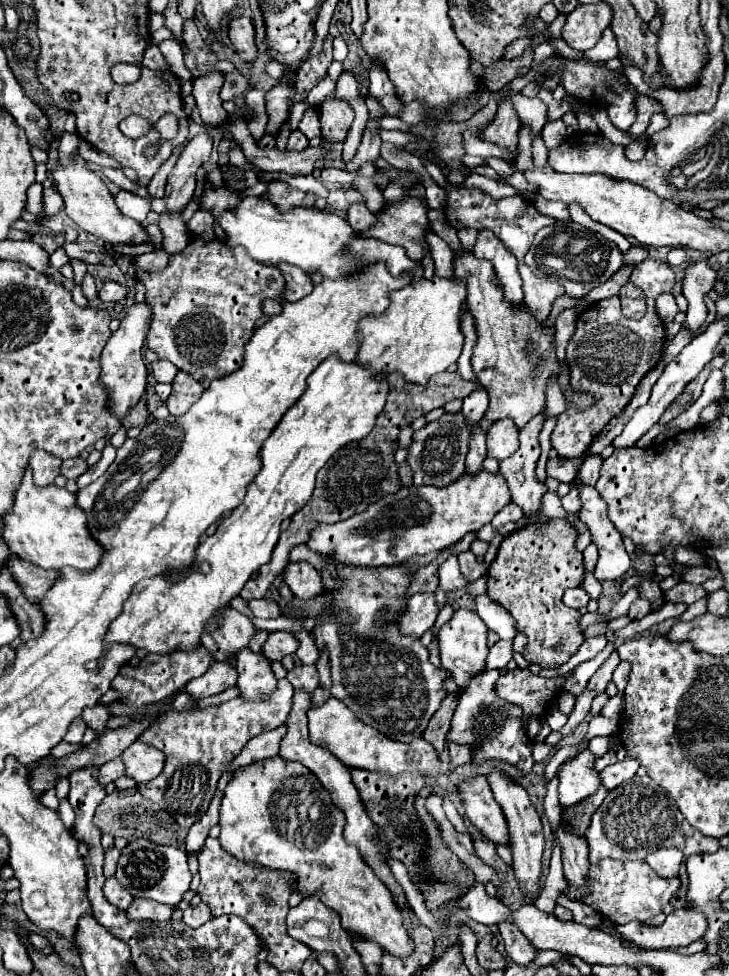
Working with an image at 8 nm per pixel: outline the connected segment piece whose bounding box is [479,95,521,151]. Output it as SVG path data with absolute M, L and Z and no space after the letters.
M511 95L499 99L495 119L479 133L483 139L499 143L499 147L507 147L507 151L517 149L517 133L519 133L519 115L515 115L515 107L511 103Z

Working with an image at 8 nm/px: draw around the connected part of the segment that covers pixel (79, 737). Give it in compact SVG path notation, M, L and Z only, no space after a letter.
M77 717L77 719L75 719L75 723L71 723L71 727L67 729L67 735L63 737L63 741L72 744L80 744L83 740L86 729L87 725L85 724L85 721L83 721L81 717Z

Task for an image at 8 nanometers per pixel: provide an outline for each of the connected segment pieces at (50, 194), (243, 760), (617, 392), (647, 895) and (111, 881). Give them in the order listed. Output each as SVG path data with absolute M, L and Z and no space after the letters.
M45 189L43 195L45 195L45 217L55 215L61 209L61 197L59 197L59 193L55 189Z
M287 723L281 725L279 729L273 729L269 733L263 733L263 735L257 735L255 739L250 739L247 743L247 747L243 747L241 753L229 763L227 771L223 773L221 779L219 779L217 788L224 791L224 788L229 782L231 773L237 769L237 767L244 767L255 761L261 761L261 759L267 759L267 757L275 757L279 753L279 743L283 739L283 735L287 733Z
M645 259L635 267L631 281L637 287L641 287L647 297L647 313L643 319L633 321L633 319L623 317L617 297L597 301L595 305L583 309L577 317L577 329L567 345L571 387L573 391L595 395L597 401L589 409L575 411L571 407L559 415L553 435L551 435L551 445L557 449L559 457L565 457L565 459L583 457L587 453L587 447L591 445L591 439L595 439L595 435L609 423L609 419L617 417L627 407L639 381L661 359L661 349L665 343L663 341L665 325L655 311L655 299L661 293L673 289L675 273L663 261Z
M603 859L599 865L591 865L589 869L591 885L589 889L567 889L567 895L571 899L581 899L587 905L591 905L595 911L599 911L605 917L611 917L615 923L625 925L629 921L647 921L663 911L663 907L669 903L669 899L675 895L675 891L681 887L679 877L665 879L659 877L645 861L613 861Z
M107 877L103 883L103 895L109 899L109 903L113 903L119 909L127 909L133 901L133 897L119 885L119 881L115 877Z

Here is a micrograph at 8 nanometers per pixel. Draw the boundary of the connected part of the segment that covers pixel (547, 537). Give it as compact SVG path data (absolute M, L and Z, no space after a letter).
M563 519L529 523L503 539L497 557L489 567L487 595L513 615L517 631L527 633L529 643L523 657L543 667L565 663L583 643L583 633L577 627L581 613L561 601L565 589L579 587L585 573L583 555L575 547L575 541L577 531Z

